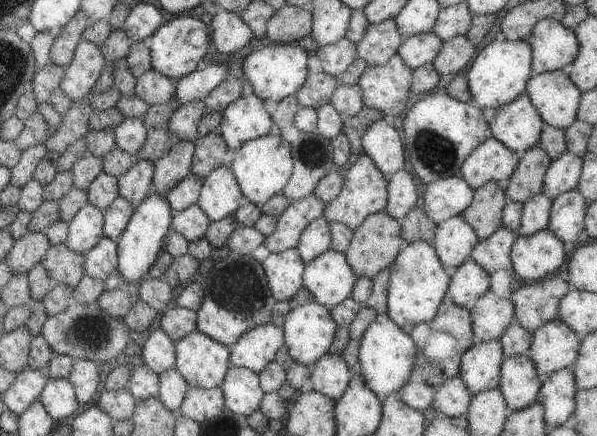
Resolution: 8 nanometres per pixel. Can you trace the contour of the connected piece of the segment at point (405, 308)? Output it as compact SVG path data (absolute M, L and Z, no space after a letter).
M424 241L408 243L404 249L398 251L393 263L388 267L384 317L407 333L414 325L426 323L434 318L445 298L448 285L448 275L436 259L434 249Z

